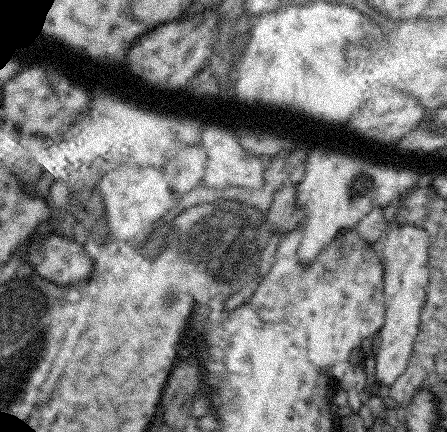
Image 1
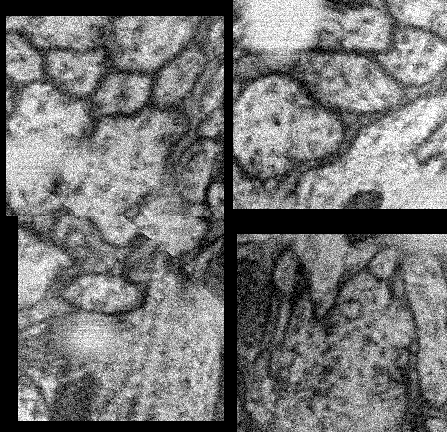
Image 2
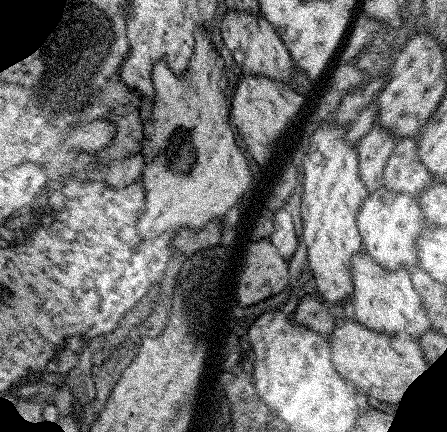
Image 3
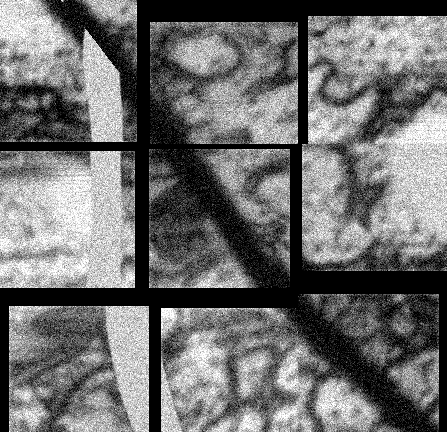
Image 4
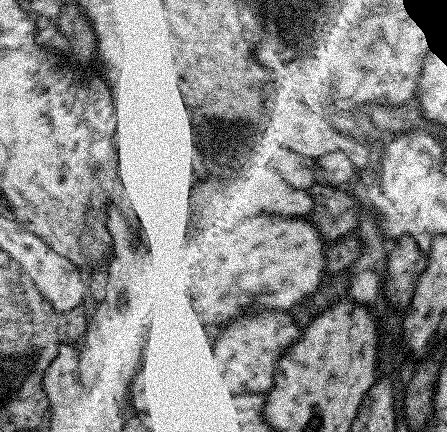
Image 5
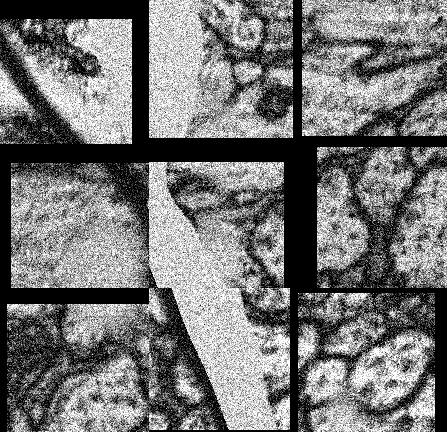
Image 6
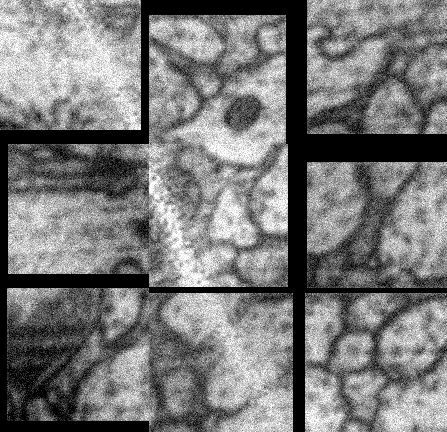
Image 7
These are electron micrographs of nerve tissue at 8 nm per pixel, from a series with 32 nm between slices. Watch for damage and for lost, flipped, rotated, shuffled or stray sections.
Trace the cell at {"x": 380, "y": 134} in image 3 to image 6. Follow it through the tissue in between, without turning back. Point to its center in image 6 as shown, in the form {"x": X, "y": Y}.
{"x": 327, "y": 379}

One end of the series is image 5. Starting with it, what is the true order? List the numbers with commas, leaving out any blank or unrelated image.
5, 1, 6, 2, 7, 4, 3

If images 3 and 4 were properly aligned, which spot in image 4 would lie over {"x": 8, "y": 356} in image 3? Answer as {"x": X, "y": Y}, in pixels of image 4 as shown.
{"x": 3, "y": 51}

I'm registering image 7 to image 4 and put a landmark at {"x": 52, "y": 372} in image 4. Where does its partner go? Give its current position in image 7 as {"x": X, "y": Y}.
{"x": 58, "y": 373}

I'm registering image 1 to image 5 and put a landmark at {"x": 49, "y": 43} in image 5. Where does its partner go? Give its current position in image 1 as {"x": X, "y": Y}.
{"x": 208, "y": 414}

